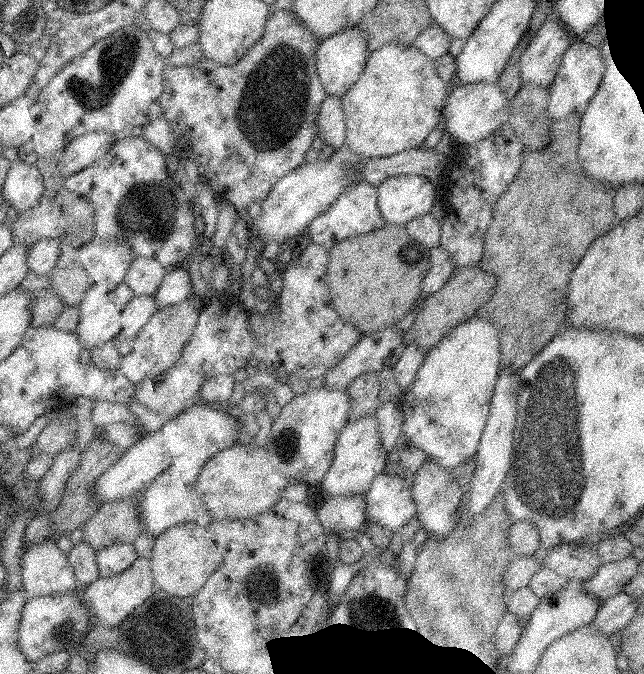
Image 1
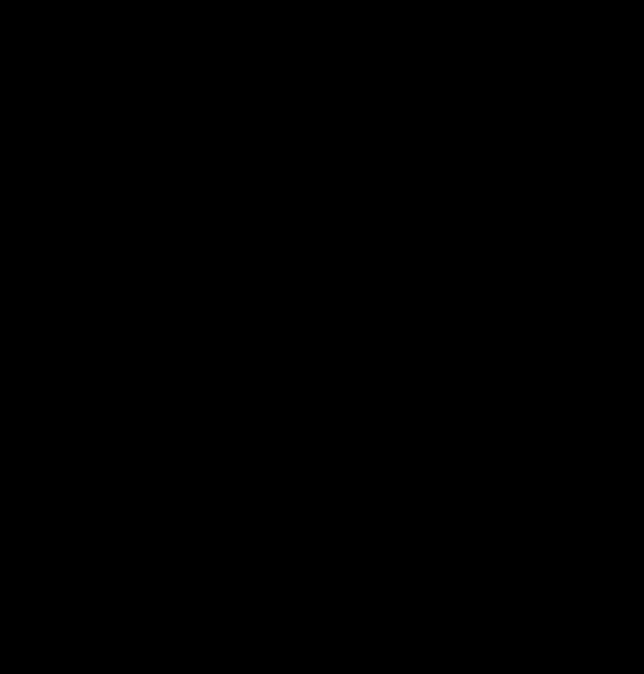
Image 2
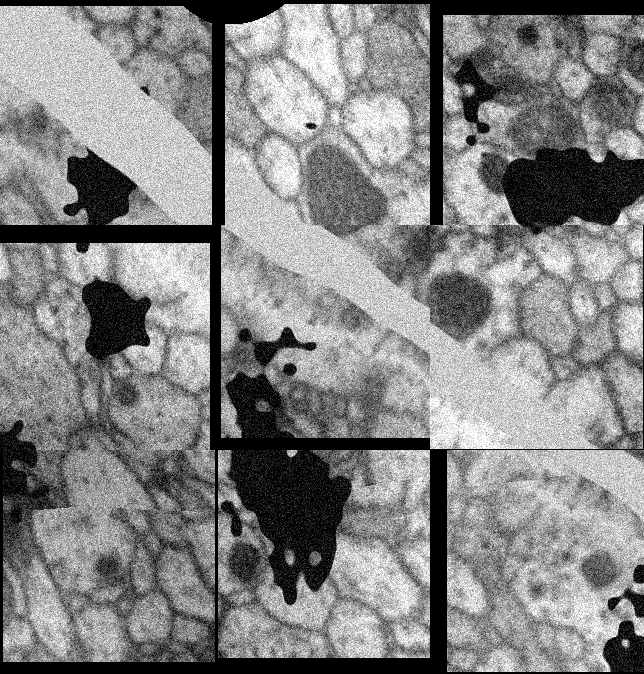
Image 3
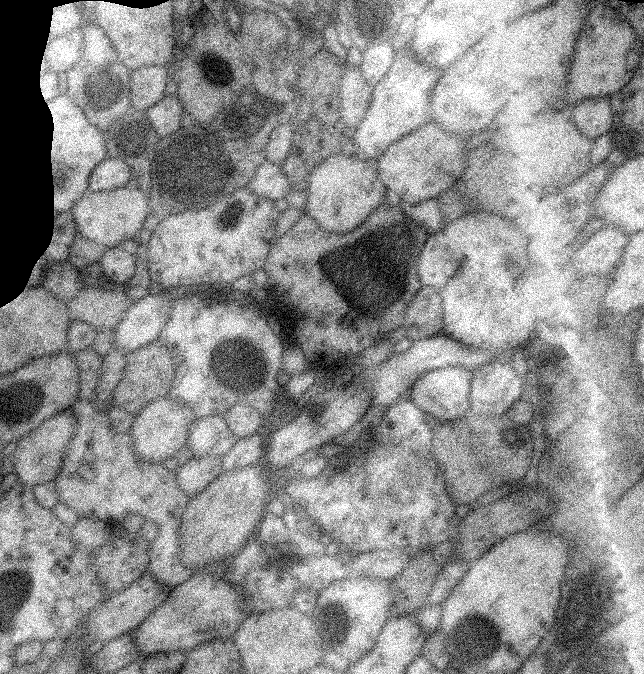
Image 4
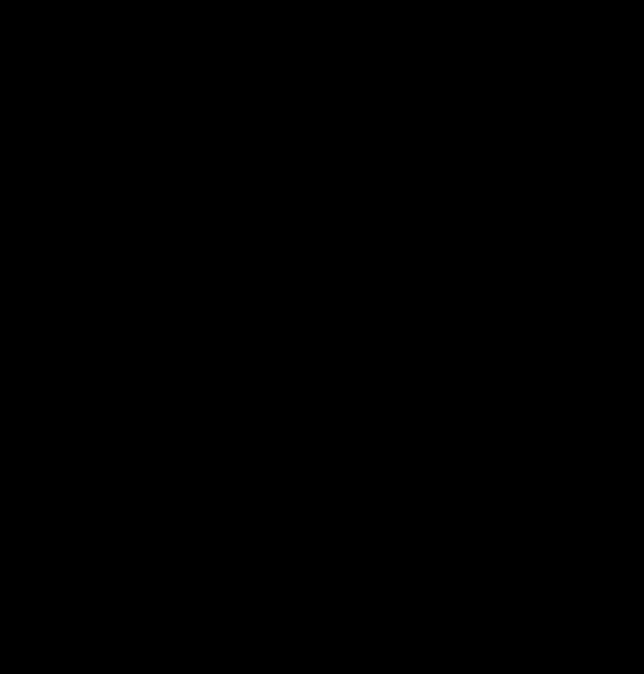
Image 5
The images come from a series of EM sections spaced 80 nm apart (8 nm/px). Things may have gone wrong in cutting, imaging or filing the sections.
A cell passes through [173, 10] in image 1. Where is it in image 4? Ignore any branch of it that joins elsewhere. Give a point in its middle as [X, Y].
[272, 182]

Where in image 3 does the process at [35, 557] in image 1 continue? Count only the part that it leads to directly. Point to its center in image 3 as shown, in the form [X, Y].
[497, 665]

